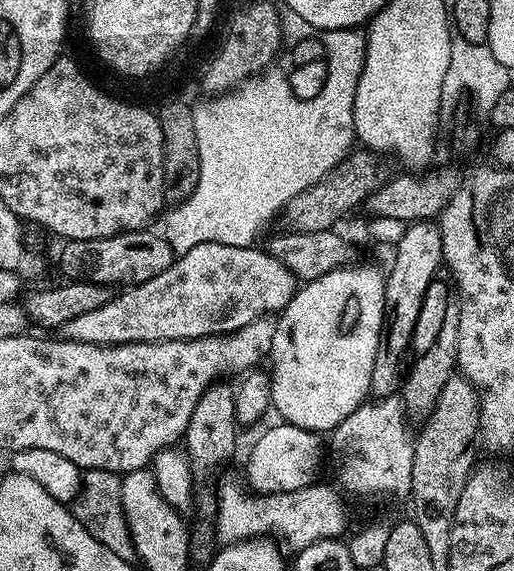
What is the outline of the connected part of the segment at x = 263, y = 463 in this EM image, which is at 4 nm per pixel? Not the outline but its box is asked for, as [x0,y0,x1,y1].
[245,422,322,493]

